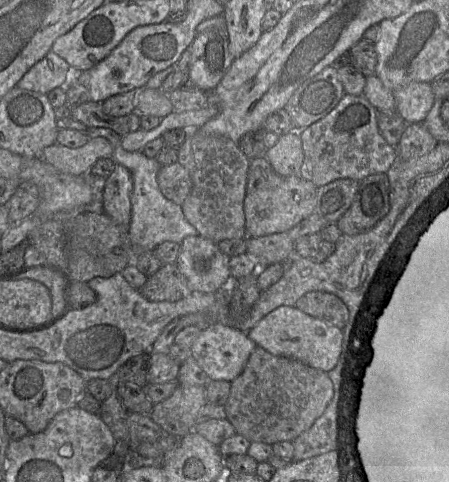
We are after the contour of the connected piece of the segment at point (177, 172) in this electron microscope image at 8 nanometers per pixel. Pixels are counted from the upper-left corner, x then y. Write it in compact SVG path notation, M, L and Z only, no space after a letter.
M178 162L161 167L157 181L164 197L180 206L192 189L189 172Z

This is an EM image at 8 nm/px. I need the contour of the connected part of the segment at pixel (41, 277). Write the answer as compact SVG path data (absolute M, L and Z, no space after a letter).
M38 266L13 275L13 280L24 278L38 281L48 288L52 299L53 315L63 313L69 309L65 295L69 279L65 272L46 266Z

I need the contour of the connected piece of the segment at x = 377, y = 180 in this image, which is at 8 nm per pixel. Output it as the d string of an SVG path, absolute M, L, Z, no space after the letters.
M386 173L371 174L358 181L358 190L350 207L335 222L342 234L355 235L374 227L389 212L389 180Z

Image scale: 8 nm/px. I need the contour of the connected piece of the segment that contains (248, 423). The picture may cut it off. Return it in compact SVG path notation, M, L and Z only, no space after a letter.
M257 346L251 353L241 374L231 381L231 390L227 402L224 405L226 419L234 426L237 434L244 436L251 442L262 442L265 444L274 444L281 441L293 441L304 431L308 430L314 422L324 413L334 395L333 382L327 372L308 366L298 360L273 355L261 347Z

